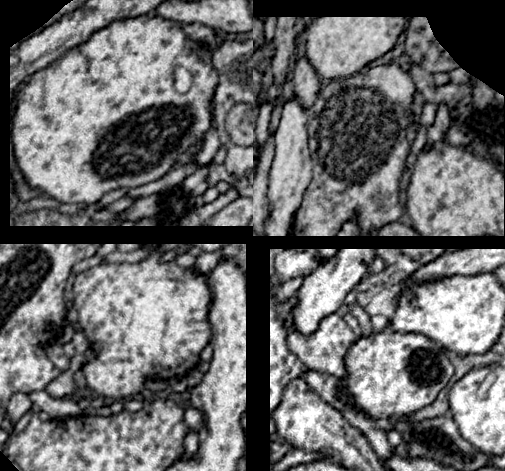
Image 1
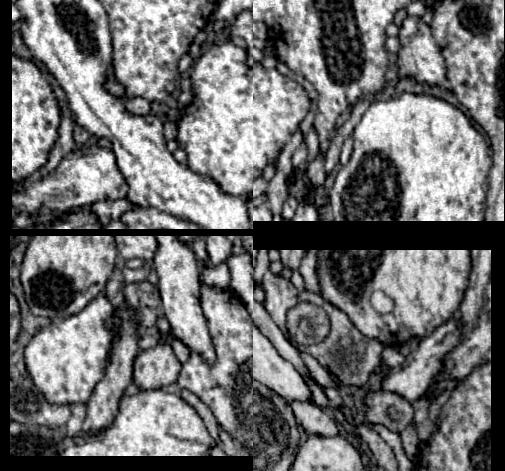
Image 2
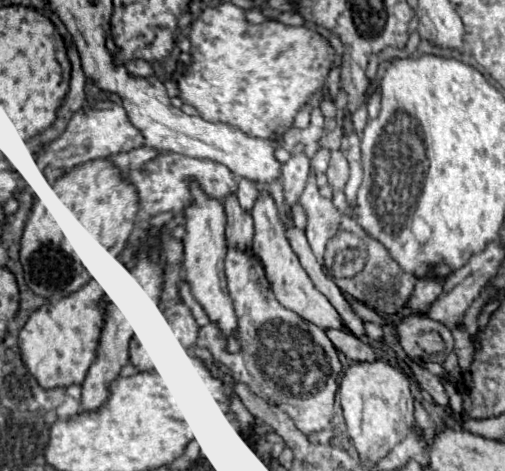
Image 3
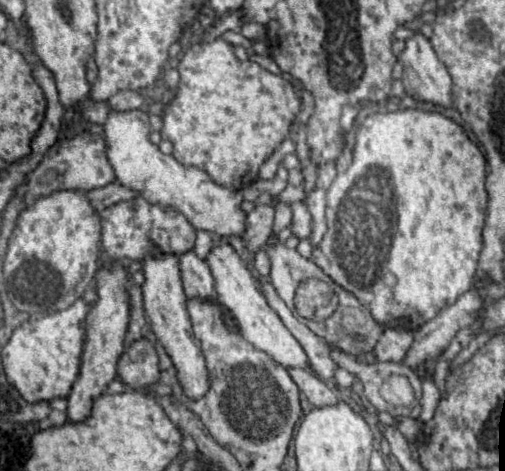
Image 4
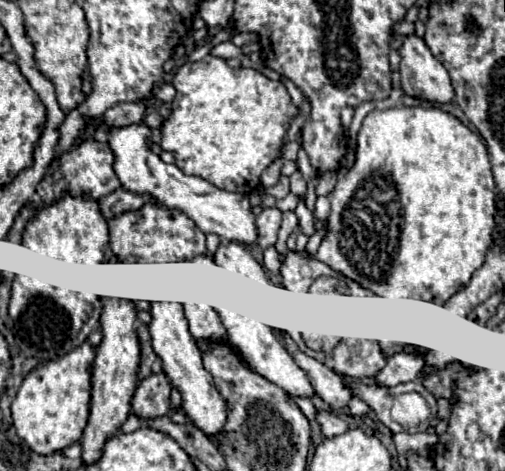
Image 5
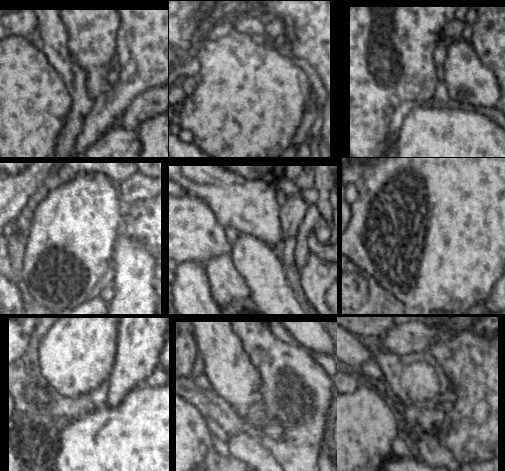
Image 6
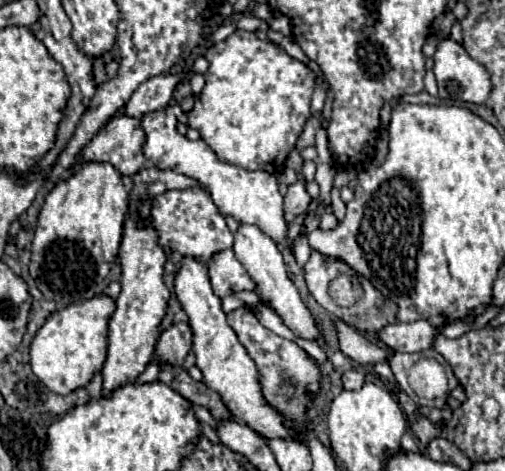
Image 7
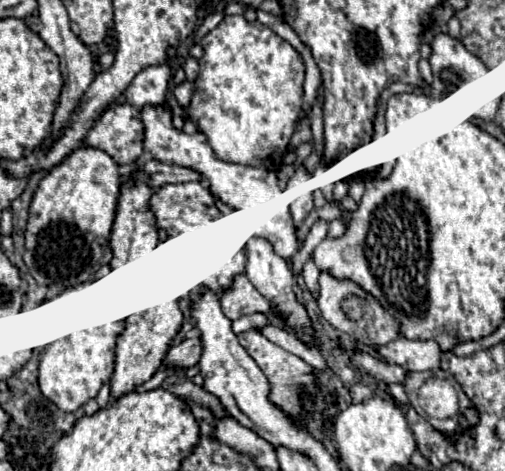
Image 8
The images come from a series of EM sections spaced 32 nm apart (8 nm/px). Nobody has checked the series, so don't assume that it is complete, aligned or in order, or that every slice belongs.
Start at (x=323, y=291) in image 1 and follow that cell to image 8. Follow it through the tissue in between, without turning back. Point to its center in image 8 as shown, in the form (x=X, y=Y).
(x=233, y=377)

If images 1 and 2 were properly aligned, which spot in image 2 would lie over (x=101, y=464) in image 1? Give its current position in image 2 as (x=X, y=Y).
(x=158, y=4)

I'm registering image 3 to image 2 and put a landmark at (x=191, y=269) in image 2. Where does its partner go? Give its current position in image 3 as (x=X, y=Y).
(x=219, y=221)

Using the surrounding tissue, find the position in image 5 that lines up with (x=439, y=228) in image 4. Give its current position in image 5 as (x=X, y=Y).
(x=447, y=213)

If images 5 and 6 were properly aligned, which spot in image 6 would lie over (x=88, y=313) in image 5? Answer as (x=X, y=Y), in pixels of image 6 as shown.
(x=103, y=268)

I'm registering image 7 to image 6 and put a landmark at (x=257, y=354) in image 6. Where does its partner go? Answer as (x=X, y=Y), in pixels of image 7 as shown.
(x=250, y=346)

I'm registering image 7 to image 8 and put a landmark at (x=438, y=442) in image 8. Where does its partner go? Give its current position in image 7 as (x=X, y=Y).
(x=428, y=422)

